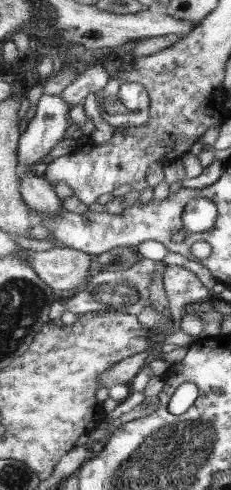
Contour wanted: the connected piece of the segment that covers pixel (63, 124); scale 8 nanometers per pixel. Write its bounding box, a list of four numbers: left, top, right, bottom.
[18,94,71,166]

